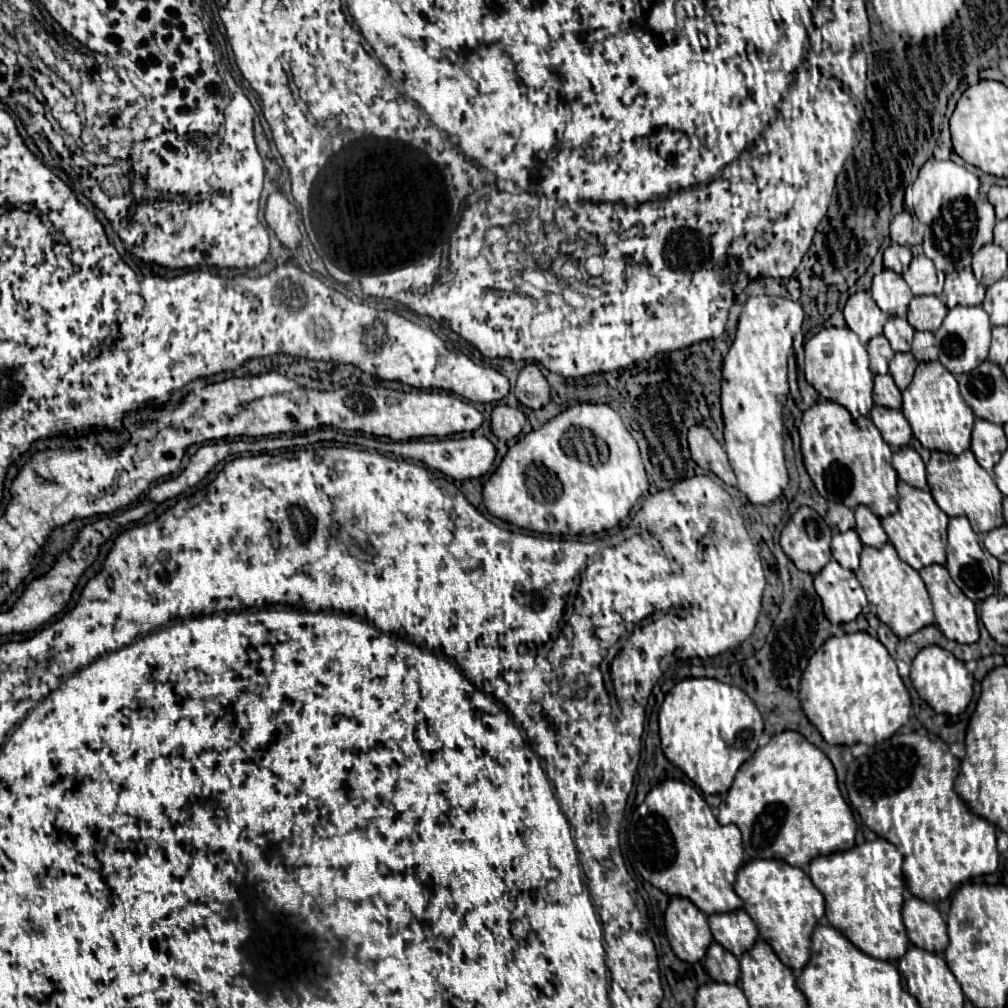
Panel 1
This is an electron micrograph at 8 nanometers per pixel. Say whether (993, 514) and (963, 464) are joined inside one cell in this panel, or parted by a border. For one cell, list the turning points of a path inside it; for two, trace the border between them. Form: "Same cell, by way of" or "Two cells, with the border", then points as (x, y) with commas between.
Same cell, by way of (993, 513)

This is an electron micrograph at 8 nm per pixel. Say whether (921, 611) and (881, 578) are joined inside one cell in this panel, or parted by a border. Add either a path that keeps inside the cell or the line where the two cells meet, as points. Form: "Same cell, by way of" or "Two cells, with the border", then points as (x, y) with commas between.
Same cell, by way of (921, 610)

